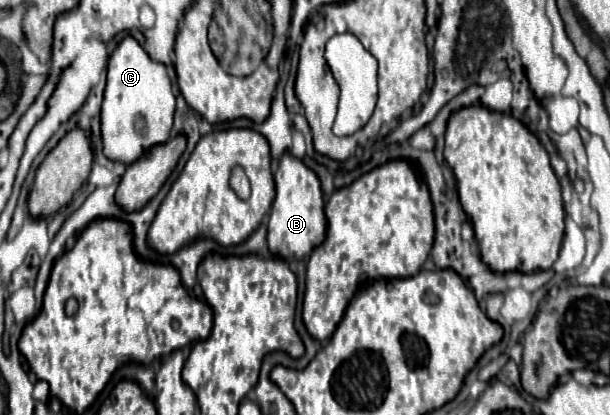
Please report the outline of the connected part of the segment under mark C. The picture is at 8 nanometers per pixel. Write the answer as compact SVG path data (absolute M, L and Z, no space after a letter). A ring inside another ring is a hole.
M127 36L111 54L107 70L107 86L101 108L101 136L105 156L123 164L135 162L137 158L141 158L141 154L145 154L145 150L149 150L149 146L169 140L173 128L173 114L175 96L165 64L155 62L133 36ZM137 116L145 118L145 136L137 134L133 128L133 120Z

